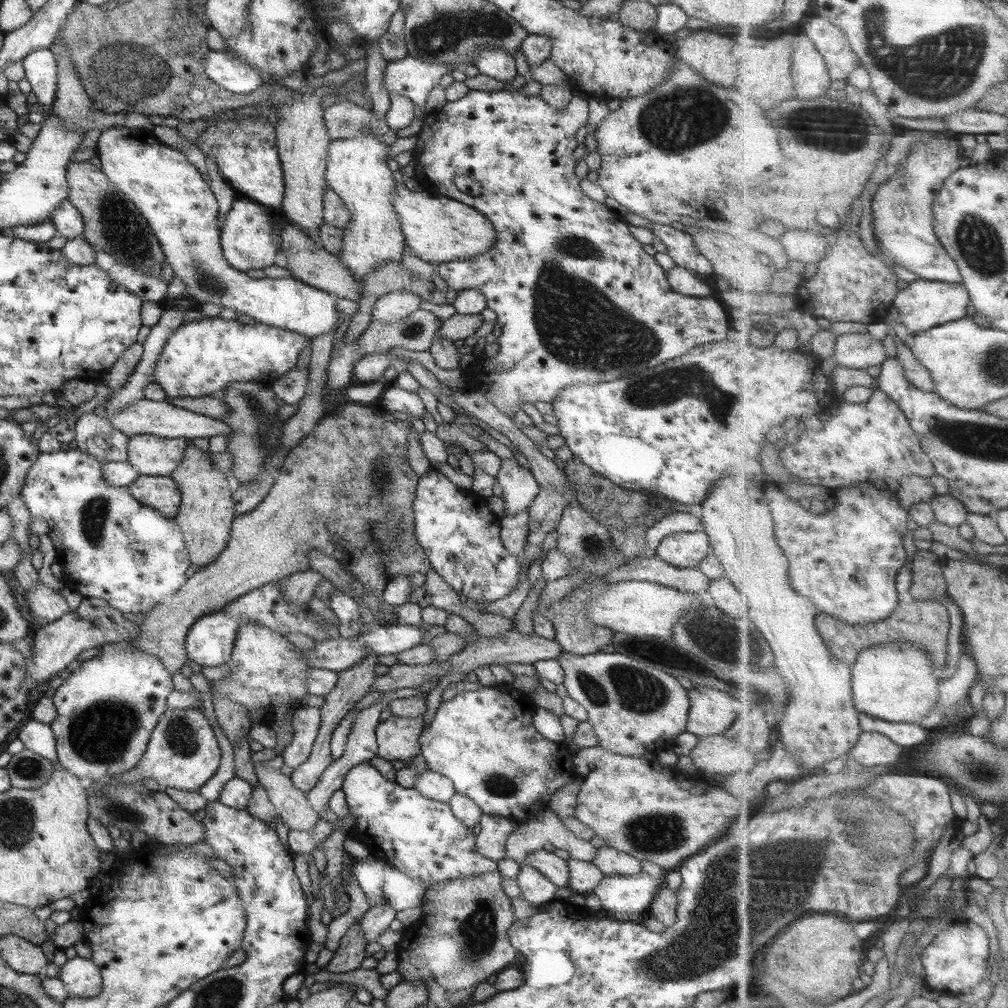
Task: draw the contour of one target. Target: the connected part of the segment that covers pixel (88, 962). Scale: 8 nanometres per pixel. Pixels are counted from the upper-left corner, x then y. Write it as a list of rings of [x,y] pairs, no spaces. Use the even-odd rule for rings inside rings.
[[[78,956],[60,967],[60,980],[66,984],[70,997],[92,998],[103,989],[100,969],[92,959]]]

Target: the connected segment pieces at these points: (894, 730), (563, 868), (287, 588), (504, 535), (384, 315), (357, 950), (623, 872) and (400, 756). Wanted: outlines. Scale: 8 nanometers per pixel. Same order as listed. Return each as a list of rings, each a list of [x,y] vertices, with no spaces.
[[[861,714],[861,725],[865,732],[881,733],[890,736],[902,747],[924,745],[930,738],[931,729],[919,723],[897,723],[886,721],[868,714]]]
[[[545,849],[534,850],[526,854],[524,864],[530,865],[549,878],[556,886],[566,886],[570,880],[568,861]]]
[[[310,568],[283,578],[280,584],[282,584],[284,600],[290,604],[308,605],[320,579],[322,579],[322,574]]]
[[[528,509],[514,515],[506,515],[500,518],[501,534],[500,538],[504,543],[504,548],[509,553],[520,556],[528,541],[526,537],[530,533],[528,528],[530,514]]]
[[[394,291],[378,297],[372,310],[372,319],[389,324],[420,309],[422,297],[412,291]]]
[[[360,919],[354,922],[340,940],[340,946],[335,951],[334,958],[324,969],[330,972],[350,972],[360,968],[362,960],[367,958],[366,939],[364,931],[360,929]]]
[[[606,844],[598,845],[598,852],[596,852],[594,860],[590,861],[608,876],[634,876],[642,871],[641,860],[625,852],[617,851]]]
[[[391,716],[376,726],[378,753],[377,757],[394,762],[412,760],[420,753],[419,737],[424,727],[423,716],[403,718]]]

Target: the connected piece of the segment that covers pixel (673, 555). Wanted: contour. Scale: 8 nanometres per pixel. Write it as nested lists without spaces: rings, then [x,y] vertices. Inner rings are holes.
[[[703,530],[676,532],[660,541],[656,550],[664,562],[678,568],[697,568],[712,551],[710,539]]]

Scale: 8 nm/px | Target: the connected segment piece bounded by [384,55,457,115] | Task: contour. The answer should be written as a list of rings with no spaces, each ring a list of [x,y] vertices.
[[[408,55],[402,60],[389,62],[384,67],[384,86],[392,94],[410,98],[414,107],[419,107],[425,115],[430,90],[438,86],[440,79],[455,68],[457,67],[452,64],[424,62]]]

